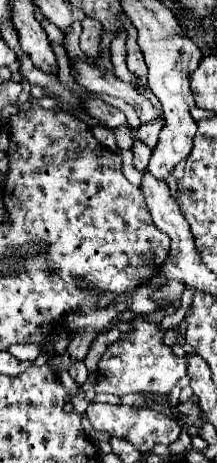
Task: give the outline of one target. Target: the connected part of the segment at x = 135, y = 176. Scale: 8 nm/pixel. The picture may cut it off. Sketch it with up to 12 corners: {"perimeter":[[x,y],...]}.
{"perimeter":[[122,150],[124,174],[142,186],[142,174],[132,166],[132,152]]}

